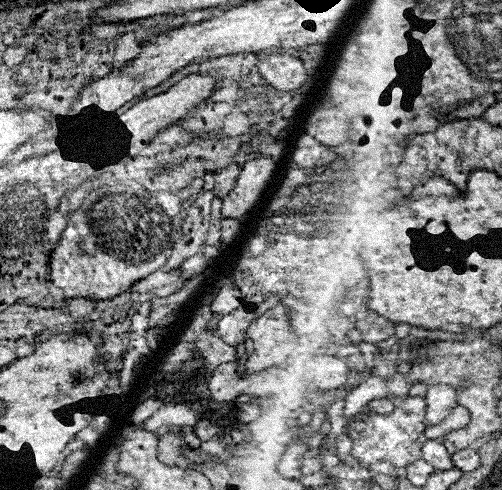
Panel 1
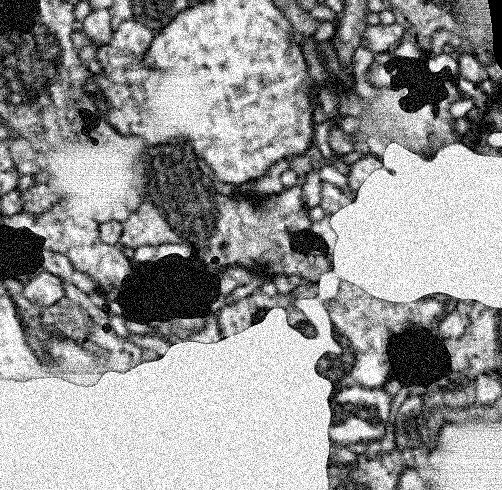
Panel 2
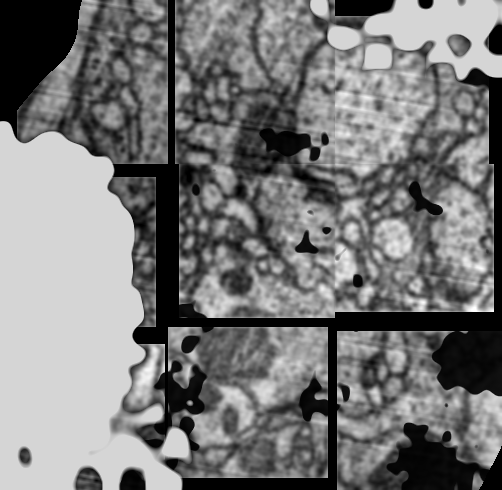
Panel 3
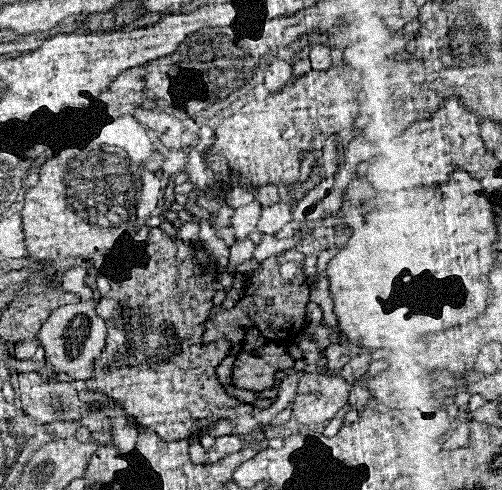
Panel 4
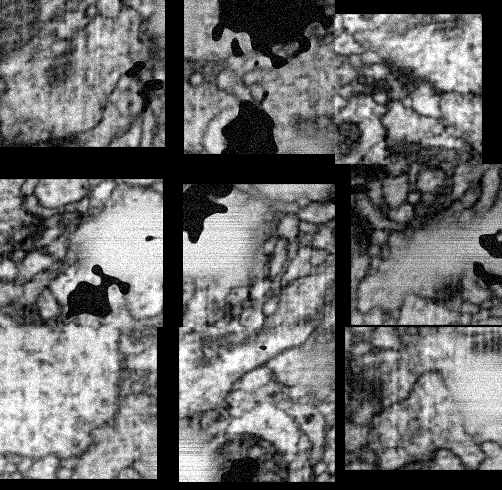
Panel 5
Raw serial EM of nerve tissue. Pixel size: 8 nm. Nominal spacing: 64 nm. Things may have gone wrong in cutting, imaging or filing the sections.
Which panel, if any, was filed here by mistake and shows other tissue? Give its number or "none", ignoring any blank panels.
none

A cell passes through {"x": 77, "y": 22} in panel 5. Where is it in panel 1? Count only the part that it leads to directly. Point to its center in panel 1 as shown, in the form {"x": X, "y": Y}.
{"x": 284, "y": 74}

